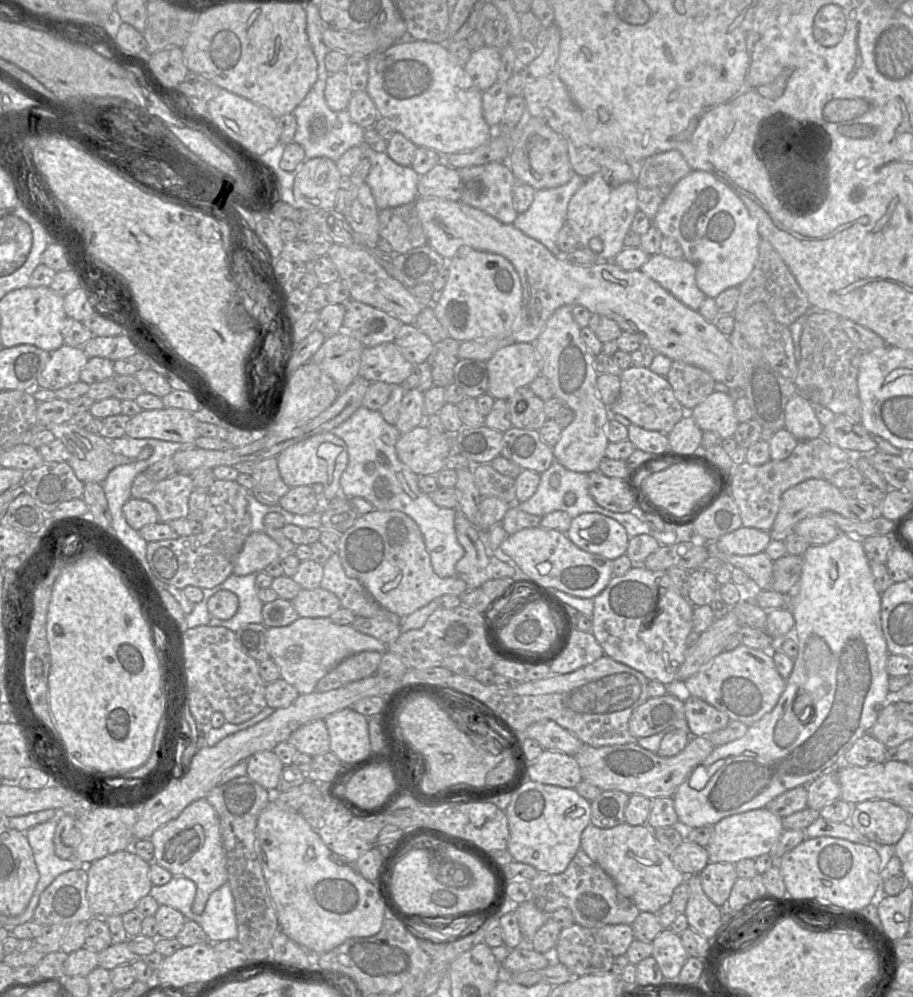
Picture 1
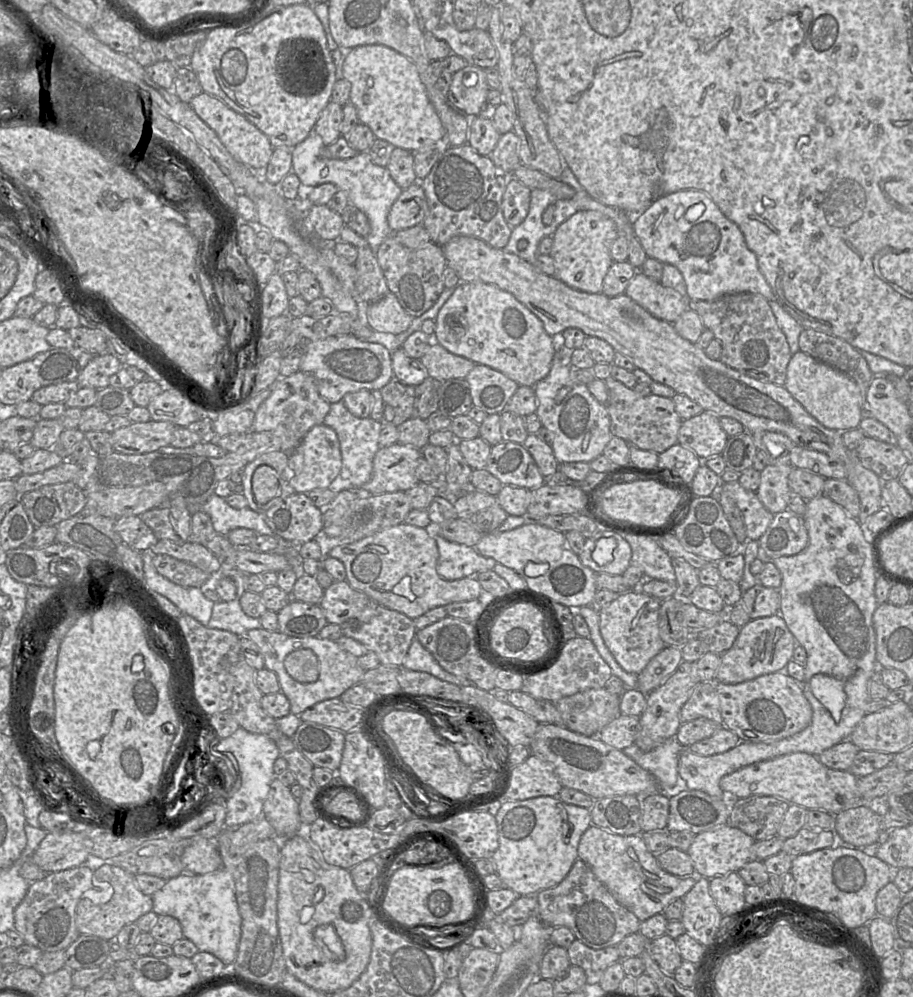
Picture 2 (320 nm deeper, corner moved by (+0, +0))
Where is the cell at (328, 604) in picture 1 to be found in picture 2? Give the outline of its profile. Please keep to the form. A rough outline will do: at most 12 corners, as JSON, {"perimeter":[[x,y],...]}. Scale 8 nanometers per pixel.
{"perimeter":[[291,600],[278,631],[316,637],[328,623],[319,604]]}

